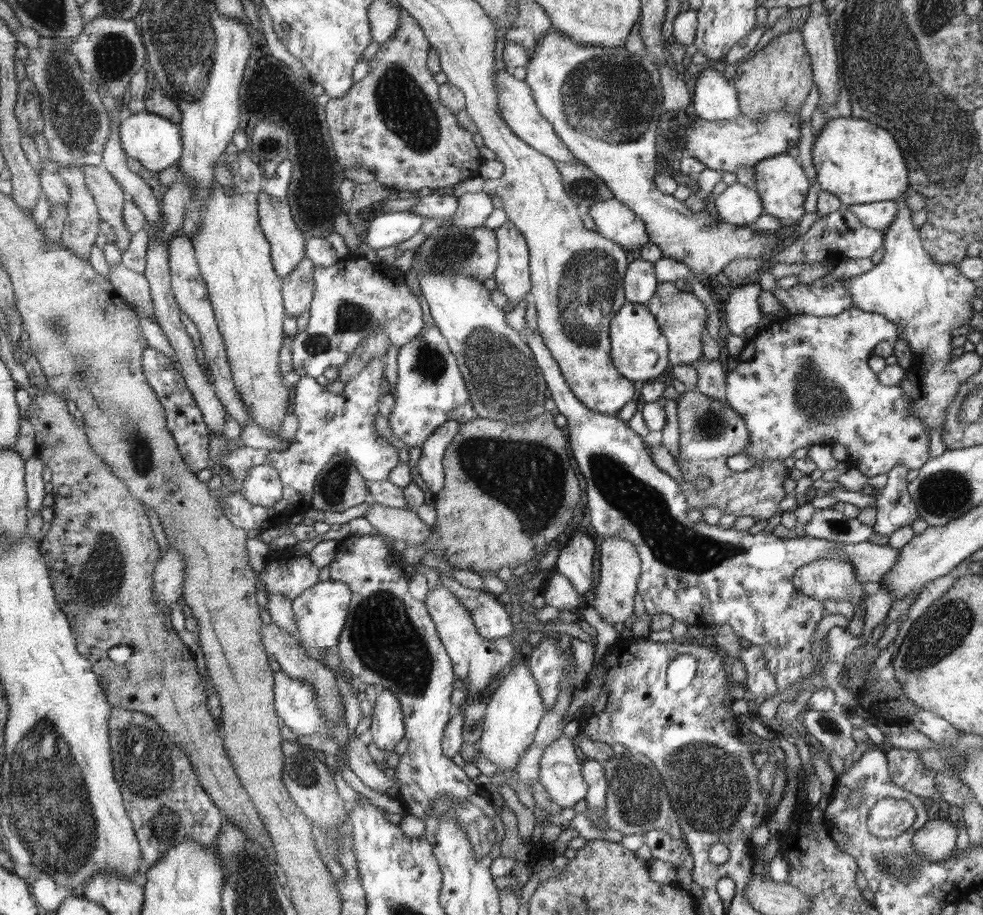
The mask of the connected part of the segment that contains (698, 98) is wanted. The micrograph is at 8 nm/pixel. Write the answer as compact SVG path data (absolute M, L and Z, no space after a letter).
M713 67L699 72L692 94L690 114L709 121L729 121L741 116L740 96L720 71Z

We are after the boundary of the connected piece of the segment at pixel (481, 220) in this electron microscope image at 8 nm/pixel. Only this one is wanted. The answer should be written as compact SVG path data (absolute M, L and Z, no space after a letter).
M486 191L468 192L458 197L458 208L446 225L466 228L484 227L494 210L492 197Z

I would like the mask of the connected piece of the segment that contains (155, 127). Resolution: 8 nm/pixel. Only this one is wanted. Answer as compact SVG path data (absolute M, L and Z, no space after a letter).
M142 111L136 114L124 116L120 127L120 140L124 152L130 158L136 158L143 168L154 174L166 170L178 162L183 156L184 142L180 140L181 132L178 132L178 123L164 118L153 112Z

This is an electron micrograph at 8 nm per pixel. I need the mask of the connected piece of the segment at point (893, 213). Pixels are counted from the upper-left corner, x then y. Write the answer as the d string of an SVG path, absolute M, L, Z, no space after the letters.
M896 201L853 204L846 206L846 208L852 212L864 226L883 232L896 218L898 212Z

